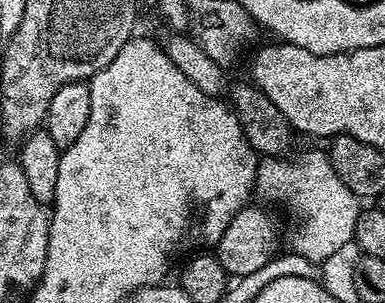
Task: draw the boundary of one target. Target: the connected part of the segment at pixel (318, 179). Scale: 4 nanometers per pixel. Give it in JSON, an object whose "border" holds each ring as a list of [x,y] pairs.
{"border":[[[324,149],[303,152],[292,164],[285,161],[278,156],[260,159],[255,170],[255,188],[291,211],[295,225],[291,228],[290,251],[319,266],[342,245],[354,240],[361,200],[337,178],[331,157]]]}

